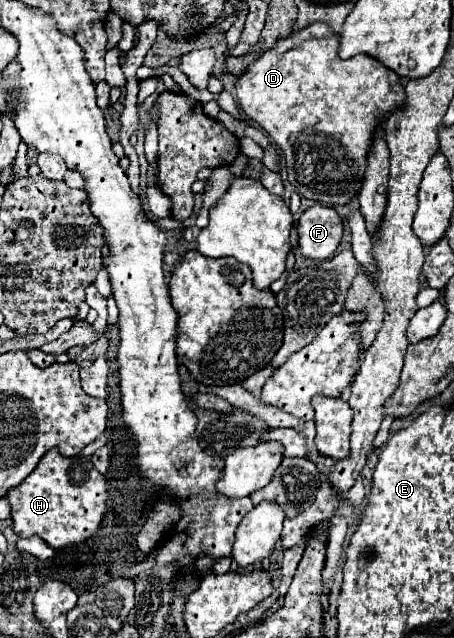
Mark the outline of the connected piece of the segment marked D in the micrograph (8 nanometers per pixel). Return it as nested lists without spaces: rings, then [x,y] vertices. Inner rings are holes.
[[[314,22],[286,38],[280,38],[274,48],[256,56],[236,80],[236,98],[242,112],[250,120],[258,122],[280,146],[290,184],[300,196],[328,206],[348,204],[358,194],[372,130],[388,116],[388,112],[396,110],[404,102],[404,84],[396,78],[394,70],[388,70],[368,54],[342,60],[338,48],[340,36],[334,34],[326,22]]]

